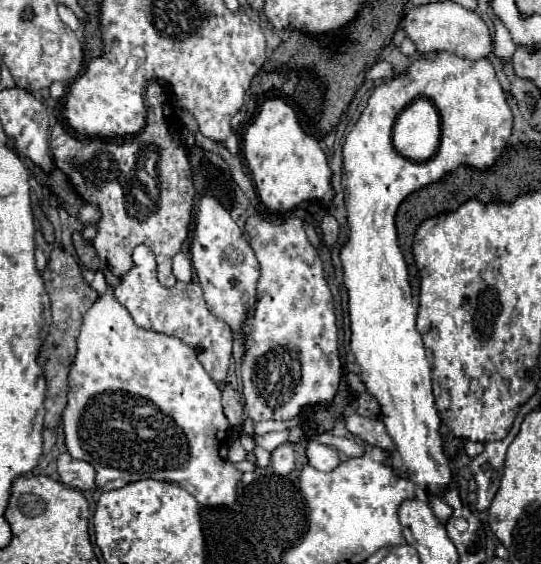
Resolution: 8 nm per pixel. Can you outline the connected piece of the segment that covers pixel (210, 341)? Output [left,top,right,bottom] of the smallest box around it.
[114,246,232,386]

